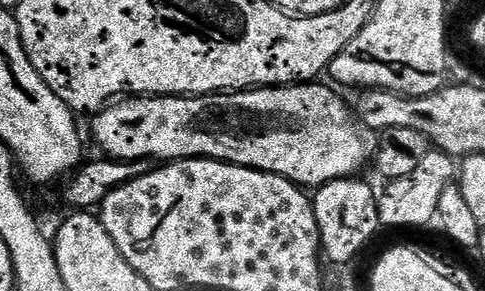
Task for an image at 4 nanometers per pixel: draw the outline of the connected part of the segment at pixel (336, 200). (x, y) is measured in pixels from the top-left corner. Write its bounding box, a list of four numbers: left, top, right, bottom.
[314,179,381,265]

